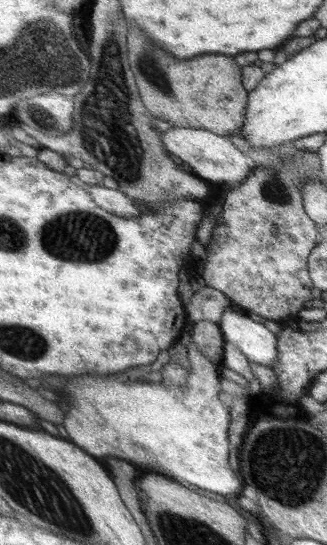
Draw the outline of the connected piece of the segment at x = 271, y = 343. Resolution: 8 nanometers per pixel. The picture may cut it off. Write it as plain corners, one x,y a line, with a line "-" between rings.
238,307
225,310
220,321
225,338
235,343
253,362
273,368
279,362
279,337
264,323
256,322

